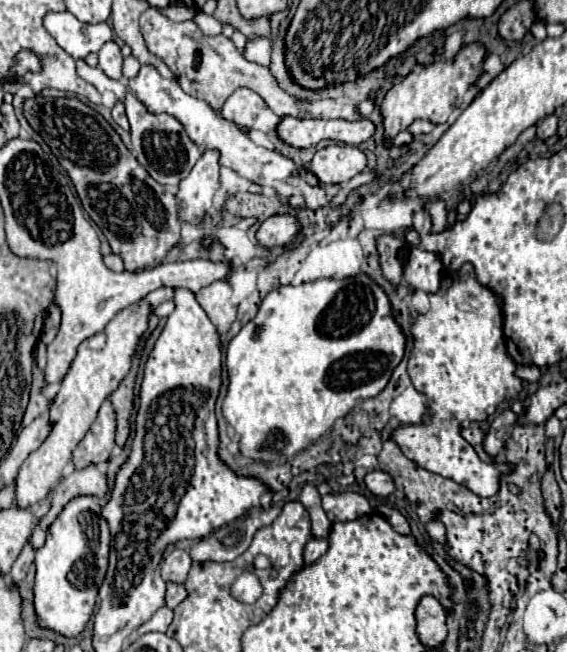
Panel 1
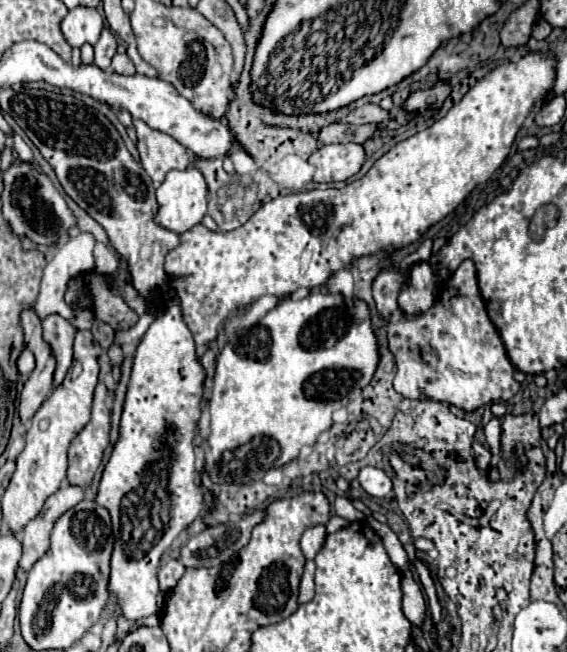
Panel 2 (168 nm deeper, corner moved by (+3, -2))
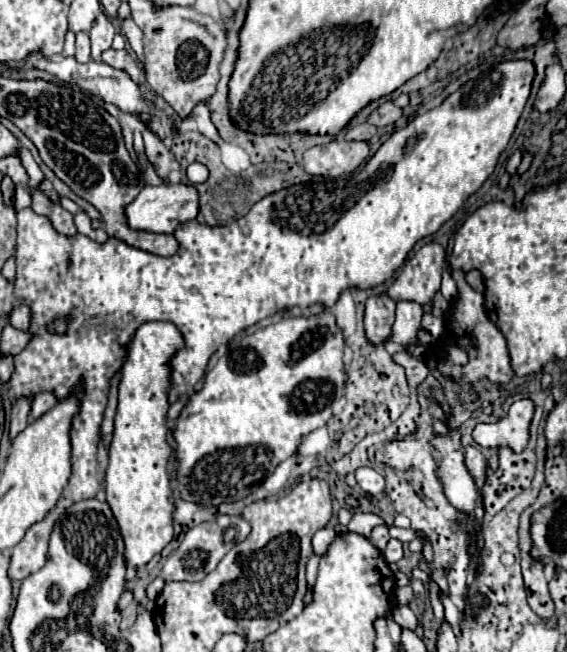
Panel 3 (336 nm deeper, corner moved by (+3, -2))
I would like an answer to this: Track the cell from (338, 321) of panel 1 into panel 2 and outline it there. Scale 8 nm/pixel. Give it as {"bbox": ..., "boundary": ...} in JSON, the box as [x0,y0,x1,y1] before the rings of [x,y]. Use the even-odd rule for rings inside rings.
{"bbox":[205,292,379,484],"boundary":[[[311,292],[303,300],[281,298],[259,324],[243,330],[219,352],[209,400],[211,434],[205,450],[205,468],[211,480],[217,474],[217,484],[253,482],[261,480],[267,470],[295,460],[303,446],[313,446],[319,434],[331,428],[331,414],[349,402],[351,388],[369,386],[379,360],[379,340],[371,328],[371,314],[365,300],[355,298],[353,304],[353,300],[345,300],[333,292]]]}

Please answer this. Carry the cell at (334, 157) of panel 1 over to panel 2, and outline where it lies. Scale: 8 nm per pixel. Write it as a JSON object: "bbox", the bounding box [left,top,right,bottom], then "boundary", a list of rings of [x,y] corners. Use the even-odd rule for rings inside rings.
{"bbox":[309,144,365,182],"boundary":[[[329,144],[313,152],[309,162],[315,166],[315,182],[341,182],[361,170],[365,152],[361,144]]]}

